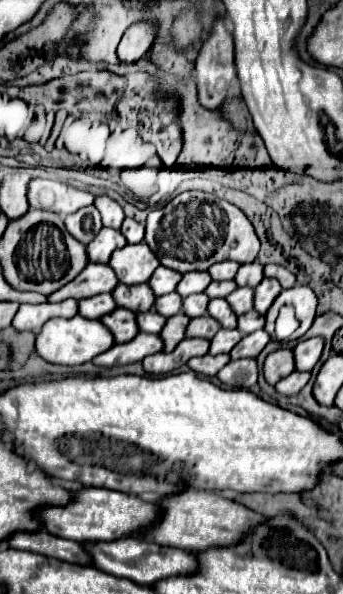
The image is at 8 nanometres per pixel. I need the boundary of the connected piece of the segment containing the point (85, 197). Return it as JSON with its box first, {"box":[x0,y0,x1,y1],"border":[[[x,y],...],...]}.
{"box":[29,179,95,215],"border":[[[33,179],[29,185],[29,205],[35,209],[69,215],[81,207],[91,205],[93,201],[95,197],[89,191],[81,191],[59,181]]]}

